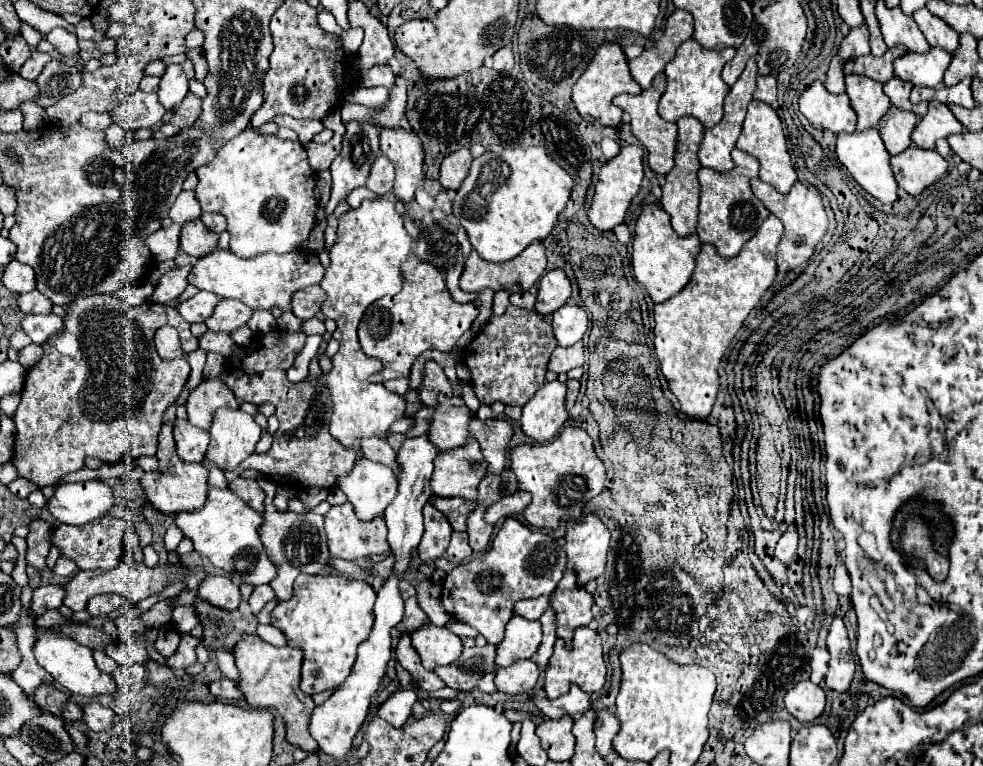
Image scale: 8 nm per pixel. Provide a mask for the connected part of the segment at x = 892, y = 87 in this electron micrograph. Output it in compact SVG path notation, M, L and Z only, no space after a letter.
M893 78L889 80L887 84L883 84L883 90L885 94L889 96L891 104L899 110L907 110L907 112L915 112L919 118L927 114L927 102L919 102L919 104L913 104L909 100L909 94L913 90L913 86L909 82L903 82L899 78Z

